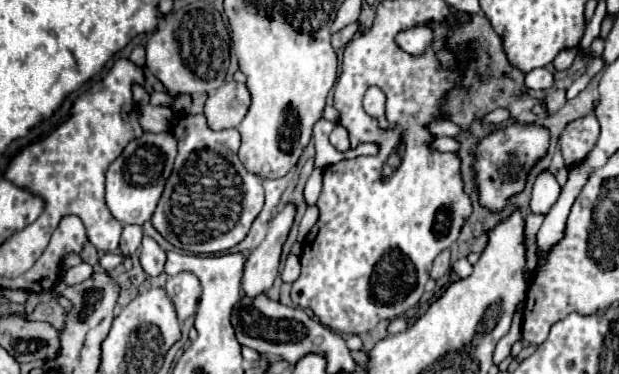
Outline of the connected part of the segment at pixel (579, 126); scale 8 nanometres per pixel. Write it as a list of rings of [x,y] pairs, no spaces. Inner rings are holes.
[[[587,113],[575,121],[569,121],[561,133],[561,153],[565,159],[565,169],[577,167],[595,149],[599,139],[599,121],[593,113]]]

